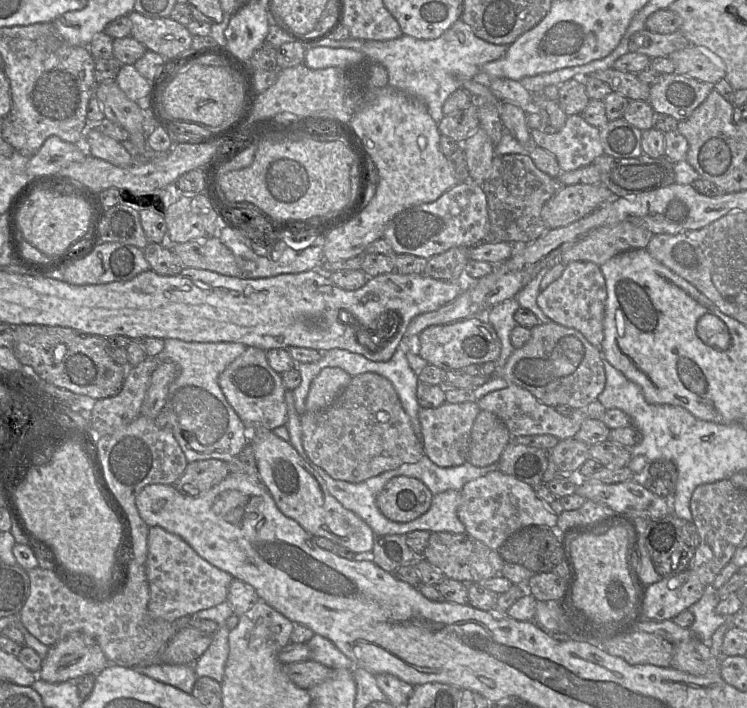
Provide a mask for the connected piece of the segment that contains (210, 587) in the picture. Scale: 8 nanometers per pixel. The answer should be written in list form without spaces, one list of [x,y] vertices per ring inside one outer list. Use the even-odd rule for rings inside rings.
[[[160,526],[149,528],[146,576],[150,588],[148,613],[153,619],[168,622],[189,619],[200,610],[227,601],[228,589],[234,579],[199,556],[181,537]]]

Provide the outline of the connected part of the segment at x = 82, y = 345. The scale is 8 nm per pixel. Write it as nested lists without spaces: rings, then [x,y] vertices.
[[[14,326],[14,346],[11,349],[19,362],[30,366],[41,379],[94,400],[119,394],[126,376],[127,368],[117,364],[109,355],[107,339],[68,327]]]

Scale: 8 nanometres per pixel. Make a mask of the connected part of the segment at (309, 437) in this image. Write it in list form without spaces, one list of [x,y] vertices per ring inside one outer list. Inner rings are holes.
[[[373,372],[353,376],[330,406],[306,411],[301,415],[301,427],[303,446],[309,458],[333,479],[349,483],[361,483],[404,464],[417,463],[425,455],[393,384]]]

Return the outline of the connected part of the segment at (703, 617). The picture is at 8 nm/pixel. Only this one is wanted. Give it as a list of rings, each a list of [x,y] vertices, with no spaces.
[[[710,585],[706,586],[702,597],[689,607],[695,617],[690,630],[695,638],[709,647],[712,635],[727,618],[716,613],[715,608],[719,602],[718,590]]]

